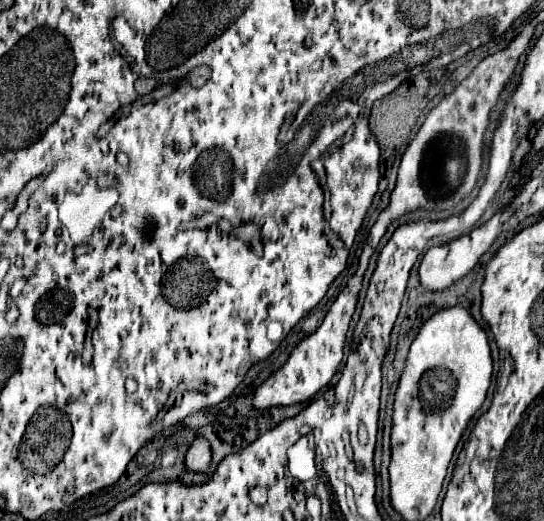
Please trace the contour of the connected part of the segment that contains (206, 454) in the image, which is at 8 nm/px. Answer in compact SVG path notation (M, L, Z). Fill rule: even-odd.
M197 437L185 453L185 469L193 473L205 473L211 465L213 451L205 437Z

